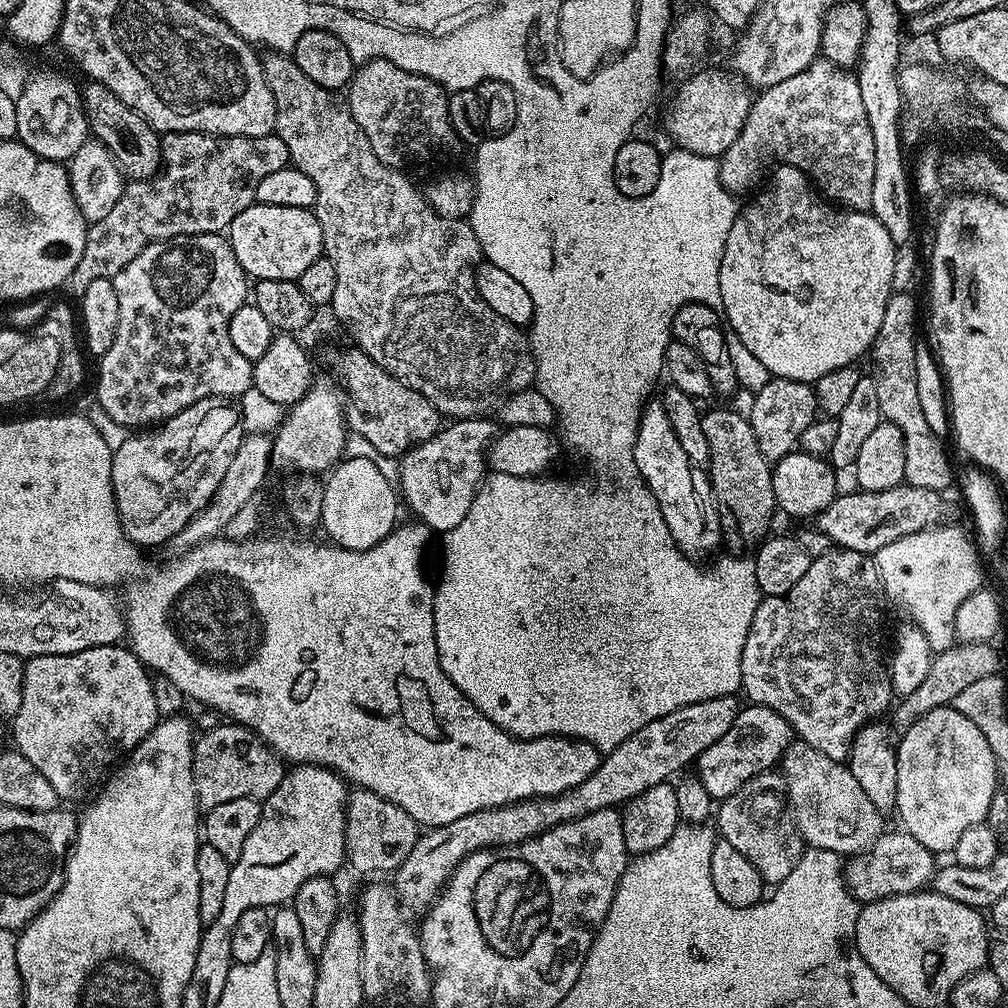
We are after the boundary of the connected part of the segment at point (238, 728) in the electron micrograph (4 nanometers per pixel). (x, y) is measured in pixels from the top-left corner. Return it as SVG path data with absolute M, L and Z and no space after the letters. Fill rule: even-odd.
M225 722L209 732L195 737L192 750L192 781L196 802L201 809L222 806L234 798L250 798L263 802L282 782L286 764L262 737L250 728L235 722Z

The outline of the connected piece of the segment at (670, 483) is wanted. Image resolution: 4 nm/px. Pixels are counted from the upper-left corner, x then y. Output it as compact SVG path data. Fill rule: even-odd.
M649 399L640 413L632 463L635 475L647 486L650 494L654 494L658 510L662 510L662 518L666 518L666 526L670 526L670 534L684 555L701 558L714 551L720 544L720 516L704 505L696 489L697 473L682 451L678 437L674 435L674 426L670 426L670 418L666 418L666 410L659 399Z

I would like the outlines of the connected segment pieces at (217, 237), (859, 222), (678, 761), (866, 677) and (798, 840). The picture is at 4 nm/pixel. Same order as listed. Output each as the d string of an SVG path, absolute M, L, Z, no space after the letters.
M211 232L154 242L146 246L146 250L142 250L142 254L138 254L138 258L134 258L134 262L130 262L130 266L126 266L119 274L113 276L111 281L114 290L118 290L118 334L114 334L114 346L110 346L110 350L106 350L106 354L99 357L100 373L96 376L94 400L102 406L102 410L106 410L106 414L110 414L110 418L114 418L114 422L129 430L156 426L169 420L174 414L194 406L194 402L213 398L239 398L247 388L252 387L253 361L242 358L242 354L234 350L234 342L230 342L230 318L234 318L234 310L238 310L249 299L250 277L238 262L238 258L234 258L234 250L223 235Z
M781 164L773 167L767 180L768 185L745 208L743 205L737 211L734 226L730 226L730 235L727 236L726 246L722 250L722 270L718 274L724 307L722 316L730 331L742 338L742 346L746 346L746 350L750 350L750 354L754 354L754 358L758 358L758 362L762 362L762 366L766 366L773 377L815 382L822 378L822 374L830 374L830 370L855 365L856 359L871 349L878 334L878 326L882 326L882 314L886 314L886 302L893 294L891 278L898 245L890 238L890 234L886 234L886 226L882 226L882 222L878 222L871 211L853 212L825 200L808 176L794 166Z
M730 695L694 702L690 706L682 706L678 710L642 726L642 730L638 730L630 738L626 738L626 742L619 744L613 752L607 753L594 770L594 774L590 774L590 778L586 778L586 782L582 782L577 788L571 788L557 796L545 796L538 800L521 800L519 804L507 804L501 808L483 808L474 814L466 814L466 818L458 818L458 822L450 822L441 828L425 831L417 839L414 850L410 850L410 854L406 854L406 862L402 862L402 866L394 873L396 897L405 909L412 910L412 907L416 907L420 908L419 910L427 910L436 901L441 888L452 877L452 871L471 852L478 852L481 848L499 848L505 844L520 844L524 840L534 838L540 832L546 831L547 828L577 820L586 814L594 814L603 808L623 806L638 794L650 790L650 786L665 783L669 778L672 778L668 776L682 771L691 760L692 763L699 761L700 755L710 746L714 746L714 742L718 742L718 738L722 738L722 734L726 734L726 730L730 730L730 726L736 724L736 718L740 715L741 710L741 705L736 704L736 699L735 695Z
M837 547L813 559L810 570L802 574L794 590L785 596L761 599L746 634L746 646L742 646L740 687L743 695L748 695L751 703L764 704L782 714L803 743L814 746L814 750L831 760L847 761L852 739L860 727L883 717L880 715L889 711L894 700L886 656L880 653L880 619L884 616L880 600L882 589L875 559Z
M769 770L747 780L734 794L719 801L715 818L714 828L719 839L730 842L730 846L758 870L765 885L775 886L783 882L802 858L802 837L792 819L784 777L779 771Z

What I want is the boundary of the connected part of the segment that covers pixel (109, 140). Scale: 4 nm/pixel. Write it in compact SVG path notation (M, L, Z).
M95 82L82 88L84 112L88 118L88 131L106 146L116 160L116 167L129 181L149 180L161 171L160 136L126 102L122 102L106 86Z

